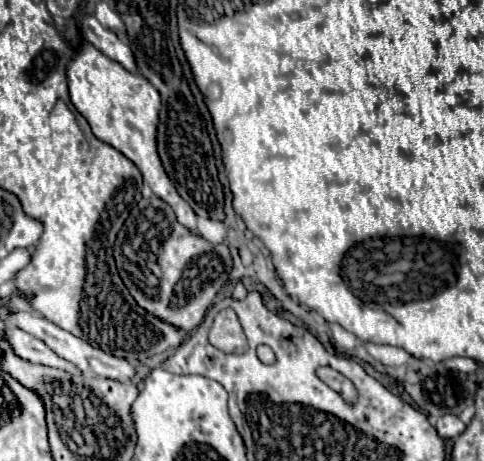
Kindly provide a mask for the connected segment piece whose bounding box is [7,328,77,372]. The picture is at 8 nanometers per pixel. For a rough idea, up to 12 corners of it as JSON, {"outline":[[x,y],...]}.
{"outline":[[7,328],[15,354],[29,362],[77,372],[43,340]]}

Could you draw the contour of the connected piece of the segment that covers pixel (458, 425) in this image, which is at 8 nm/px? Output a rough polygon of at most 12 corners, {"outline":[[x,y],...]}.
{"outline":[[459,416],[439,418],[435,428],[443,438],[457,438],[465,430]]}

